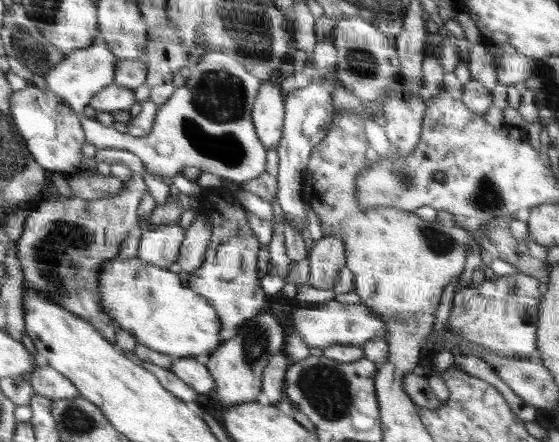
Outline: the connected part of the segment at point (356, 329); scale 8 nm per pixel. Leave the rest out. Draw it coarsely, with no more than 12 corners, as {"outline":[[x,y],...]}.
{"outline":[[296,304],[290,332],[310,348],[386,338],[365,305]]}

